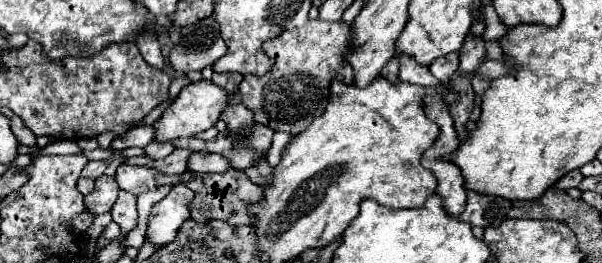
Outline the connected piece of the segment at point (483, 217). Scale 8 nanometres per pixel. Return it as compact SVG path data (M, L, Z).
M466 188L468 202L464 212L460 214L460 220L470 222L472 226L500 226L500 222L506 218L506 214L512 208L512 202L500 196L490 196L490 194L480 194L470 188Z

